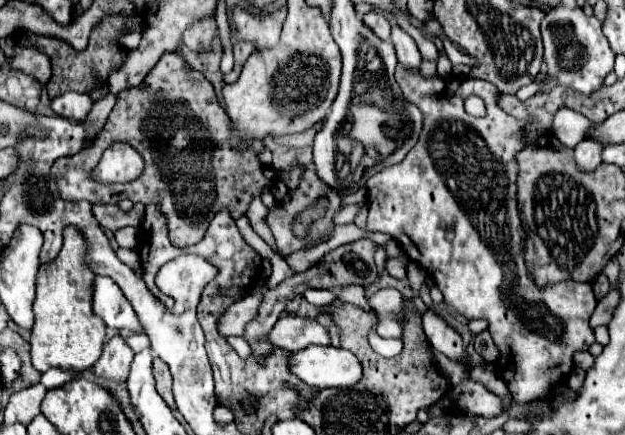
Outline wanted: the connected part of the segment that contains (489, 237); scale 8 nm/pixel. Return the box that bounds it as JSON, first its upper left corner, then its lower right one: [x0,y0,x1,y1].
[367,66,597,404]

